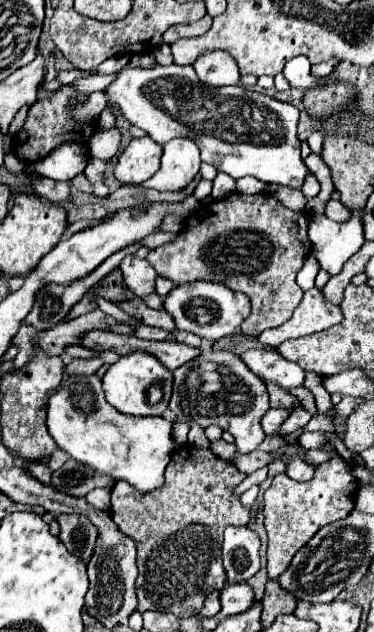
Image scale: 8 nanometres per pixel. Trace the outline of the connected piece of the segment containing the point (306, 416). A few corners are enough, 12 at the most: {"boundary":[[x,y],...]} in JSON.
{"boundary":[[296,410],[282,422],[280,434],[290,434],[306,426],[312,414]]}

